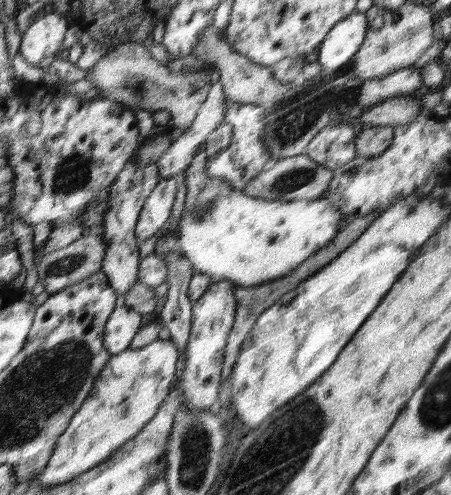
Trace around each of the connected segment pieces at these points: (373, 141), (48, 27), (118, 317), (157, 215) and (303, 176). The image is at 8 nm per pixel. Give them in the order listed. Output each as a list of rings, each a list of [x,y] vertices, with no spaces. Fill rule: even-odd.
[[[391,126],[359,128],[355,138],[355,152],[358,160],[378,157],[392,144],[394,129]]]
[[[56,9],[42,18],[35,18],[21,36],[20,54],[28,64],[37,67],[44,56],[53,56],[62,46],[66,30],[66,17]]]
[[[119,304],[106,324],[103,343],[106,349],[117,355],[129,349],[131,342],[142,326],[142,316],[138,311]]]
[[[168,178],[159,182],[141,210],[135,224],[137,246],[157,233],[171,215],[177,194],[177,180]]]
[[[304,152],[296,156],[281,158],[273,161],[268,168],[260,171],[258,176],[252,178],[248,186],[244,186],[242,192],[255,198],[268,201],[292,202],[292,200],[314,200],[322,195],[322,192],[330,185],[332,170],[326,170],[318,165]]]

